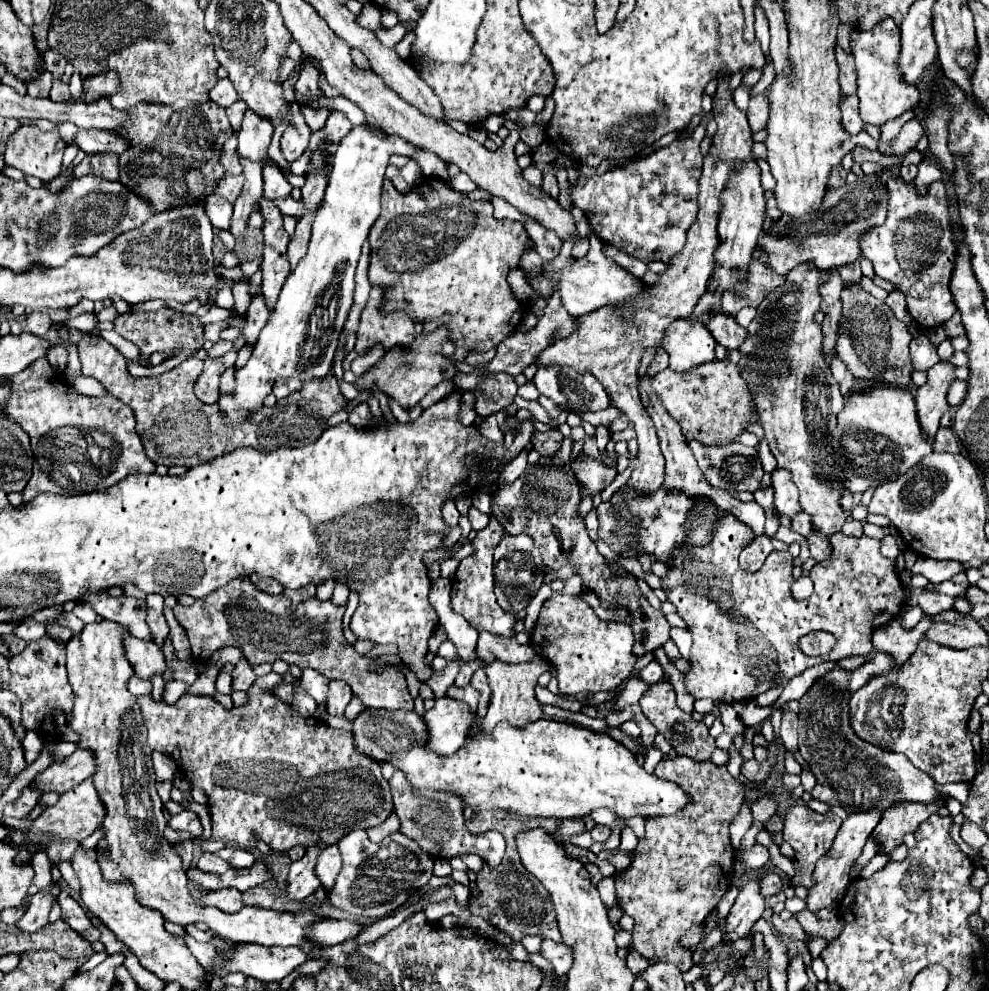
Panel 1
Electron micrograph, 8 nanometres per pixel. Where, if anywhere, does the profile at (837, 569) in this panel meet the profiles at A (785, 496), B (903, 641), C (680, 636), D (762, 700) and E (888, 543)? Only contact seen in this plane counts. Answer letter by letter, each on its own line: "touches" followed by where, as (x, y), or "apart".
A: apart
B: touches (877, 629)
C: touches (692, 642)
D: touches (769, 689)
E: touches (883, 554)

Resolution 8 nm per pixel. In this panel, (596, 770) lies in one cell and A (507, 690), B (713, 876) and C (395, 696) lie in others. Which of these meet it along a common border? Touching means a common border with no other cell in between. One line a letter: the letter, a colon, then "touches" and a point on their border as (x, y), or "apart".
A: touches (508, 724)
B: touches (681, 787)
C: touches (389, 708)

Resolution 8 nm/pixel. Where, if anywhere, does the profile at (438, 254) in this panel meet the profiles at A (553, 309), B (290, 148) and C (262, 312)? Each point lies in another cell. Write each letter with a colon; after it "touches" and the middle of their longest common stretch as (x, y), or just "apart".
A: touches (505, 338)
B: apart
C: apart

